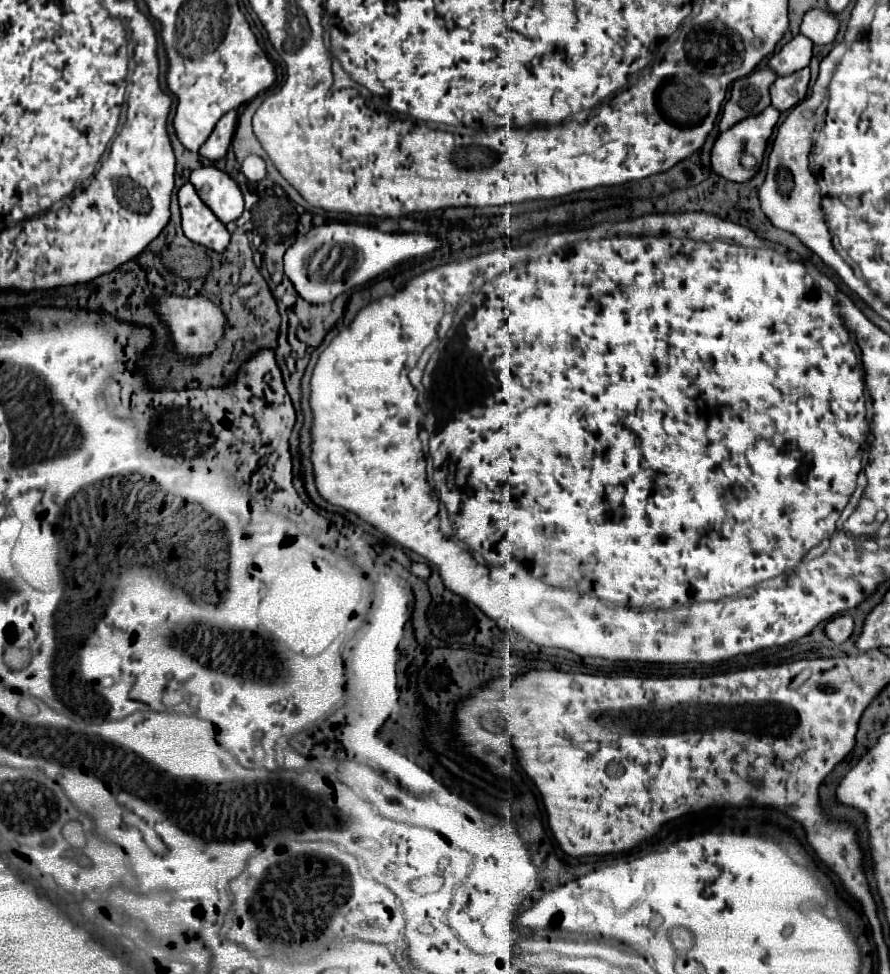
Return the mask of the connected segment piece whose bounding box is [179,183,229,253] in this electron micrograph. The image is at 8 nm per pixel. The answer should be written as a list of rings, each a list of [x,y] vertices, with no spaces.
[[[185,183],[179,189],[179,205],[183,233],[187,235],[187,239],[217,253],[223,253],[229,245],[229,231],[221,225],[221,221],[217,221],[217,217],[213,217],[213,211],[199,199],[191,183]]]

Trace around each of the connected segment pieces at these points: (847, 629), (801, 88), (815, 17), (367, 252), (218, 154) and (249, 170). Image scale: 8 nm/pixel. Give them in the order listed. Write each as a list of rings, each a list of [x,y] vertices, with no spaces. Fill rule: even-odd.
[[[837,615],[835,619],[831,619],[827,623],[825,633],[827,633],[827,637],[831,641],[841,645],[841,643],[845,643],[853,635],[853,619],[849,615]]]
[[[801,69],[789,77],[777,77],[771,85],[771,105],[777,111],[789,111],[805,99],[809,85],[809,69]]]
[[[811,9],[805,13],[803,23],[801,23],[801,35],[813,41],[813,45],[827,45],[835,39],[839,31],[839,21],[833,13],[821,11],[821,9]]]
[[[331,223],[311,229],[303,239],[293,243],[285,253],[285,275],[297,293],[309,303],[327,303],[337,295],[351,291],[393,265],[425,255],[441,247],[441,239],[427,231],[419,233],[381,233],[361,225]]]
[[[229,111],[225,113],[219,123],[215,125],[213,133],[209,135],[209,139],[201,145],[199,153],[211,161],[215,159],[221,159],[225,157],[229,145],[231,145],[231,139],[233,139],[233,133],[235,133],[235,125],[237,125],[237,111]]]
[[[249,155],[241,163],[241,171],[249,181],[261,181],[261,179],[265,179],[265,161],[257,155]]]

